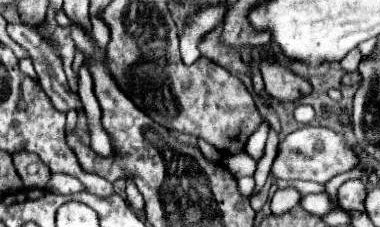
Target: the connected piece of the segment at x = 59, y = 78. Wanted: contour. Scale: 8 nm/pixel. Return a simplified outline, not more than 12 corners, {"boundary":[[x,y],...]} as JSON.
{"boundary":[[34,32],[18,38],[30,52],[40,86],[54,108],[82,112],[68,88],[62,60]]}

